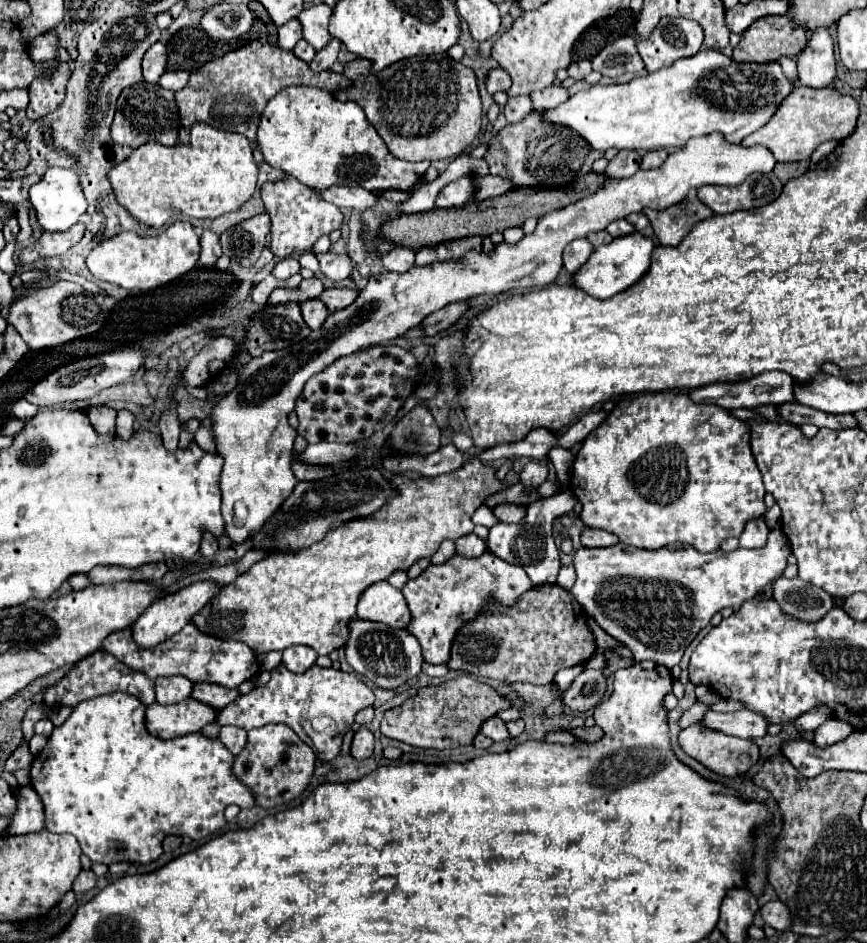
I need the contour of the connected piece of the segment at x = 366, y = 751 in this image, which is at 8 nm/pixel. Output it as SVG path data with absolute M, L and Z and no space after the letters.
M360 727L352 741L352 757L366 759L372 755L372 751L374 751L374 735L366 727Z

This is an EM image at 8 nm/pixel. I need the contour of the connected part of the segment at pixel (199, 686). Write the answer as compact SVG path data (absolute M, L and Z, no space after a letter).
M196 683L194 689L192 689L192 697L196 701L202 701L206 705L212 705L214 709L226 707L238 695L240 695L238 689L226 689L222 685L214 685L214 683Z

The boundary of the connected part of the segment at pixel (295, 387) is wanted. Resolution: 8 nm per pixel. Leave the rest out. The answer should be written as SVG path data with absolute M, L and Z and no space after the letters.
M710 133L706 137L696 137L690 139L690 143L676 153L668 155L668 159L662 163L658 169L650 171L638 171L628 179L610 179L604 187L600 187L596 193L566 205L564 209L552 211L538 219L538 227L532 235L524 235L516 245L500 243L494 247L492 255L486 253L474 253L466 255L460 261L450 261L450 263L434 263L432 267L412 267L410 271L398 275L398 273L380 273L372 275L364 291L360 291L358 299L336 313L330 313L324 325L318 331L312 331L304 341L280 349L280 351L266 351L266 355L254 357L244 365L238 365L238 381L236 387L222 395L220 401L212 409L212 431L214 431L214 443L218 453L224 457L224 469L220 475L220 487L222 487L222 517L226 523L226 533L234 543L246 541L246 537L260 529L264 521L280 507L280 503L294 491L298 479L294 477L290 463L294 457L294 439L296 439L296 429L290 427L288 417L294 411L294 403L298 395L302 393L302 387L306 381L330 367L336 359L352 355L356 351L368 349L372 345L380 345L384 341L392 341L402 337L408 329L418 327L428 315L434 311L446 307L448 303L464 301L470 297L478 295L490 295L490 293L504 293L510 289L528 289L528 287L544 287L552 283L560 269L562 269L562 251L564 247L580 237L586 237L588 233L604 231L608 223L622 219L630 213L640 213L644 209L666 209L672 207L674 203L680 203L688 189L698 189L702 185L740 185L744 179L752 173L770 173L776 165L776 159L768 147L754 145L754 147L744 147L744 145L734 145L726 143L724 135L720 133Z

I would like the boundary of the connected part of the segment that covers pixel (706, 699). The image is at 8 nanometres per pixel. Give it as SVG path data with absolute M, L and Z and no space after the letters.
M698 686L695 689L695 694L698 702L704 703L708 706L720 701L721 696L714 692L709 687Z

